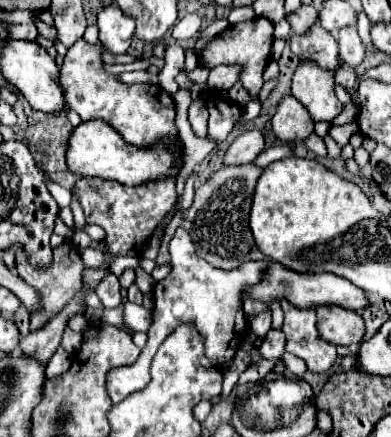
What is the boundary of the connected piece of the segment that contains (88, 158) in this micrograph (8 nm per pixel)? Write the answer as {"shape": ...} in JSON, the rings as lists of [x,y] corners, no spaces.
{"shape":[[[90,120],[90,122],[82,122],[72,130],[68,140],[68,150],[66,150],[66,164],[70,172],[78,176],[92,176],[92,178],[116,180],[126,186],[138,186],[146,180],[158,180],[170,174],[178,174],[172,162],[172,152],[168,152],[172,148],[174,146],[170,146],[170,140],[160,142],[160,146],[148,150],[128,146],[112,126],[108,126],[102,120]]]}

